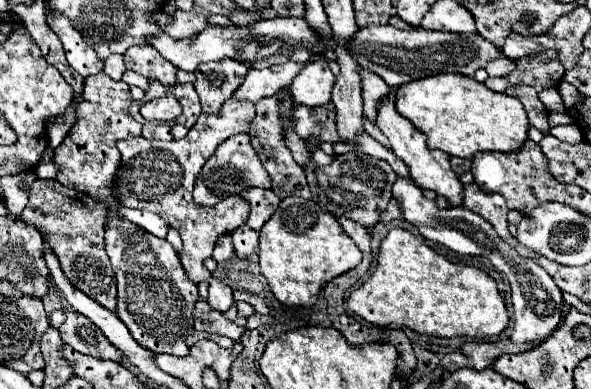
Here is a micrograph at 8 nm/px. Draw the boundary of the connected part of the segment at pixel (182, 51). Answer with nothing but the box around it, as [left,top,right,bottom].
[147,16,335,72]

